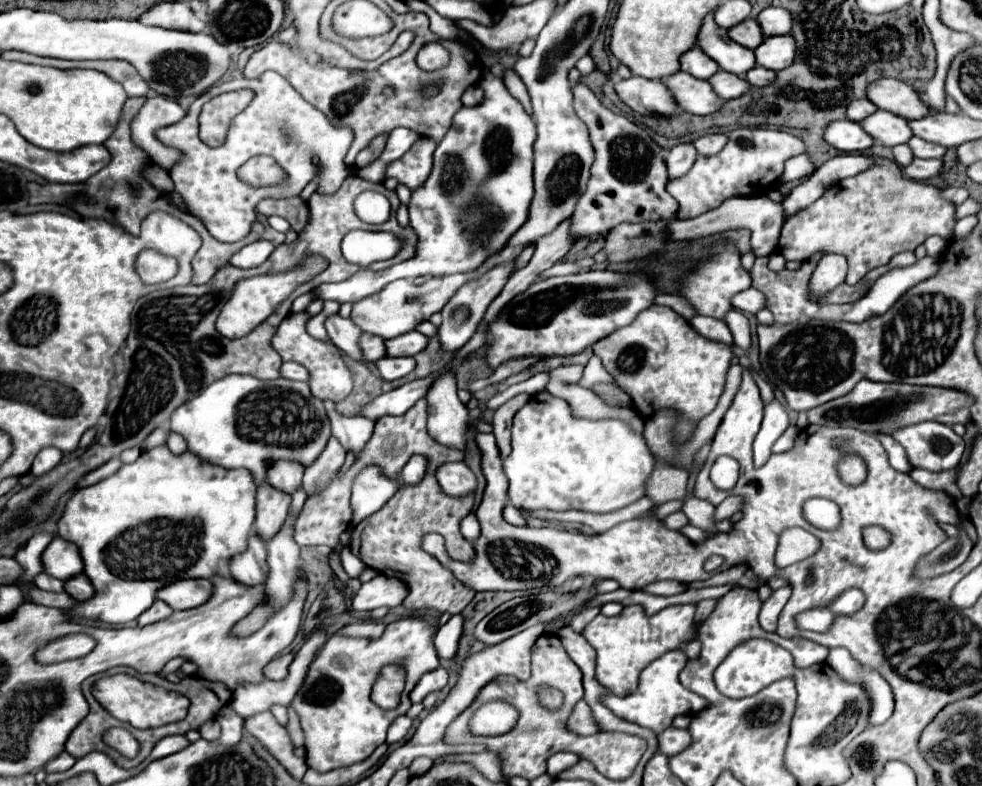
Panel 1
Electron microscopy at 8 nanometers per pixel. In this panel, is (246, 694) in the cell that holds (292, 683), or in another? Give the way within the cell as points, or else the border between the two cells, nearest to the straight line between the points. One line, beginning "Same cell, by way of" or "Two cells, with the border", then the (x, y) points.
Same cell, by way of (269, 697)

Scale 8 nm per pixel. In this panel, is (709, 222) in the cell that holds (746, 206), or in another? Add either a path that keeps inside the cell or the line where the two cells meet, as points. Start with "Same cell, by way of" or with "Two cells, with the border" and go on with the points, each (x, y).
Same cell, by way of (727, 218)

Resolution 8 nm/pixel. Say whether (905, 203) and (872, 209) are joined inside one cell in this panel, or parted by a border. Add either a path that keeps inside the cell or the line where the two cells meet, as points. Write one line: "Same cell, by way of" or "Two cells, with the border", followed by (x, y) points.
Same cell, by way of (889, 206)

